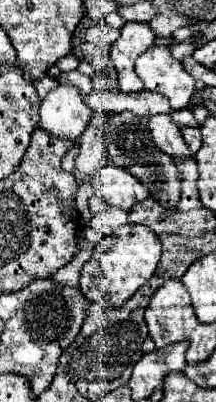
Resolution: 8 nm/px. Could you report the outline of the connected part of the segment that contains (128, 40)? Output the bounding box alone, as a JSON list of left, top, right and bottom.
[112,22,154,92]

